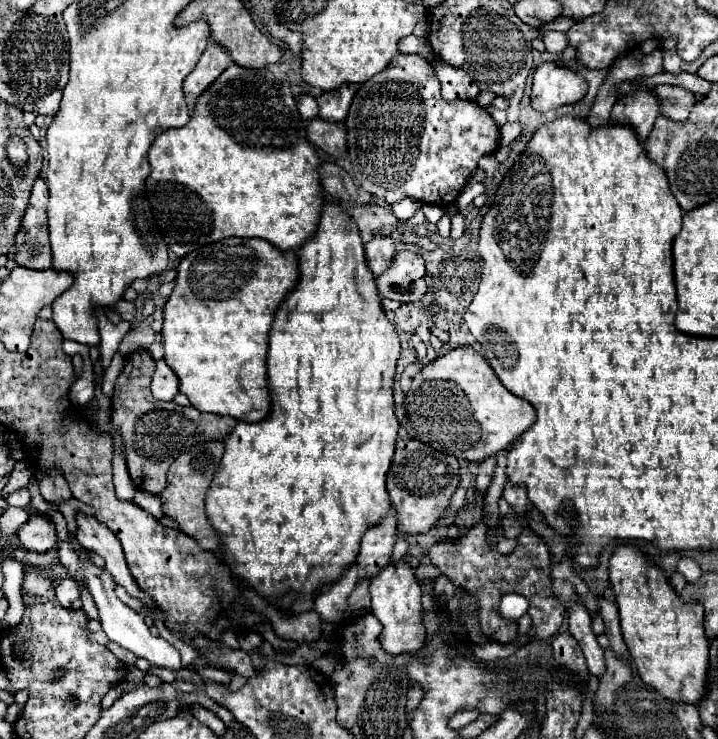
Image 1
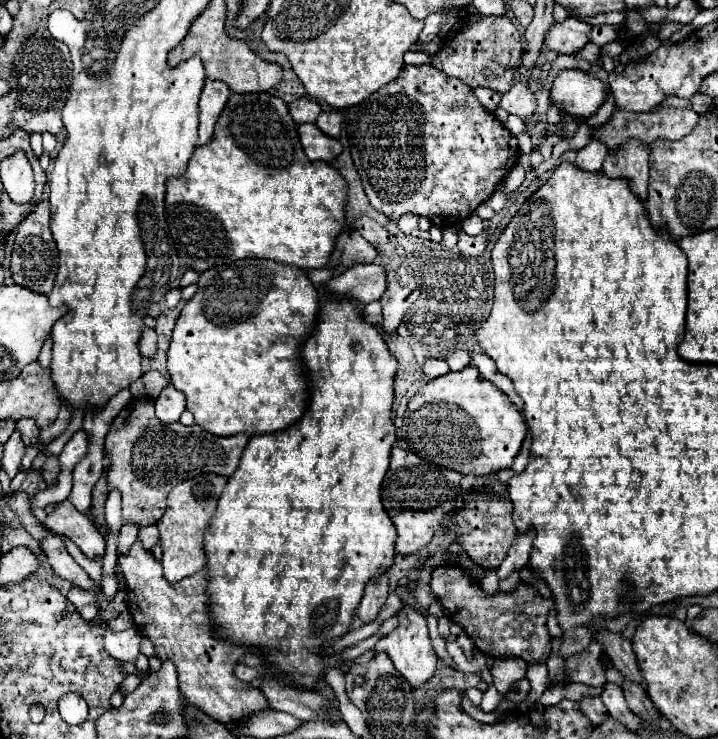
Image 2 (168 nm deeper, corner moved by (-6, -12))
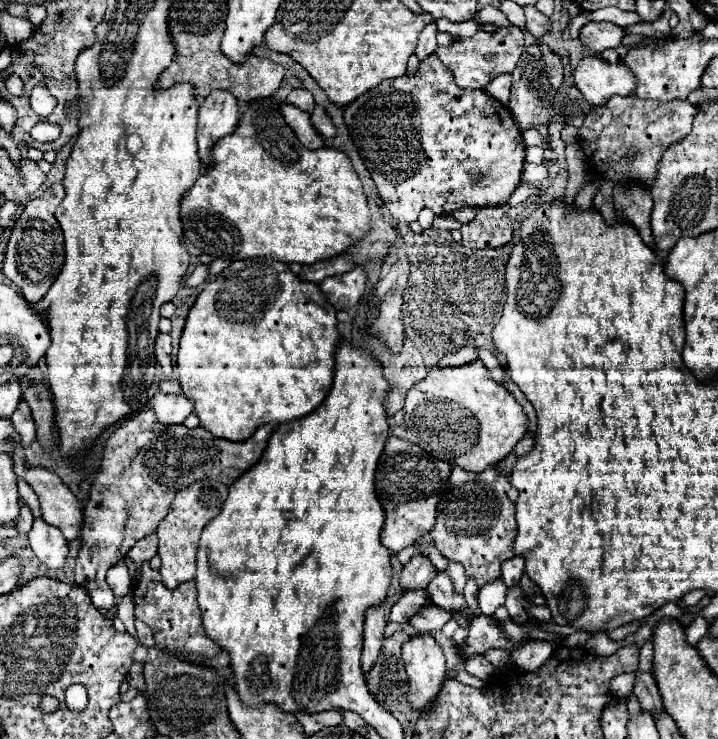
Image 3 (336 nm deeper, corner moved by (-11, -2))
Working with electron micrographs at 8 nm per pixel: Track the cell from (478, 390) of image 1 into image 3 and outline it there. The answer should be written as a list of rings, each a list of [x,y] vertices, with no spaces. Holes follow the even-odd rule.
[[[480,360],[456,368],[438,368],[414,384],[406,396],[404,424],[414,436],[420,432],[424,452],[470,472],[506,458],[528,432],[522,406],[502,384],[490,378],[490,370]]]

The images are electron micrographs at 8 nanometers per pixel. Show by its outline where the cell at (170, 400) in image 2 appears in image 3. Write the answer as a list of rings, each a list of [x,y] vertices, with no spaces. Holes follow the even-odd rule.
[[[156,392],[150,398],[150,404],[156,412],[156,418],[162,424],[182,424],[186,420],[186,416],[194,410],[192,400],[186,398],[184,394],[162,394]]]

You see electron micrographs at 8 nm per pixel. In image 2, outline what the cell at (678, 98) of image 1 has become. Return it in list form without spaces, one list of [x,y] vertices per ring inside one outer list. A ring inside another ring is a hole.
[[[615,108],[611,118],[595,128],[591,132],[593,138],[601,140],[609,152],[615,152],[615,148],[621,148],[629,138],[635,138],[635,140],[641,140],[643,144],[651,144],[655,140],[679,140],[683,136],[687,136],[695,124],[699,120],[699,114],[691,108],[661,108],[661,110],[655,110],[655,112],[649,112],[649,114],[639,114],[639,112],[627,112],[627,110],[621,110],[621,108]]]

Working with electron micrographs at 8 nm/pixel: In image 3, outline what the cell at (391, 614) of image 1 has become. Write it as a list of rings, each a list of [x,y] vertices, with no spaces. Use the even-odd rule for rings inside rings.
[[[418,634],[402,646],[402,660],[408,674],[408,700],[418,710],[428,710],[442,688],[446,658],[434,636]]]

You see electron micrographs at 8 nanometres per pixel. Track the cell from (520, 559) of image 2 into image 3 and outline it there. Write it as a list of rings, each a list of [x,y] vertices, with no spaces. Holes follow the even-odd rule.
[[[520,556],[510,558],[510,560],[504,562],[504,566],[502,566],[502,580],[504,580],[504,584],[506,584],[506,586],[518,584],[522,572],[524,572],[524,560],[522,560]]]

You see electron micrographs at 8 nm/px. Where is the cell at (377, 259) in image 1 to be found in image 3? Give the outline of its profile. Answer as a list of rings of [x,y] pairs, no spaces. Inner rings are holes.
[[[356,266],[354,270],[346,272],[346,274],[326,278],[320,284],[320,288],[336,310],[348,310],[348,308],[356,306],[360,302],[360,298],[364,296],[366,282],[368,282],[366,270],[362,266]]]

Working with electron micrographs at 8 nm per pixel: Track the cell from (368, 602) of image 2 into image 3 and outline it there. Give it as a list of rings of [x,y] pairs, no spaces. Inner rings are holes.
[[[384,604],[368,608],[364,620],[364,648],[362,648],[362,670],[368,672],[376,662],[386,628],[386,610]]]

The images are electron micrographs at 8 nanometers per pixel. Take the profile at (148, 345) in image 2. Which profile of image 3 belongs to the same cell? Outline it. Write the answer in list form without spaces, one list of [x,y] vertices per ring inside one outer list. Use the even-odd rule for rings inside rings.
[[[158,334],[156,338],[156,360],[162,366],[162,370],[166,372],[166,376],[172,374],[172,342],[170,342],[170,334]]]

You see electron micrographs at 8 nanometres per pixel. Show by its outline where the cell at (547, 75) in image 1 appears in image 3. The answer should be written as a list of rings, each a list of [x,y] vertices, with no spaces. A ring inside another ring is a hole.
[[[586,56],[574,70],[574,84],[592,104],[604,104],[610,96],[628,96],[636,88],[634,74],[624,64],[610,64],[596,56]]]

